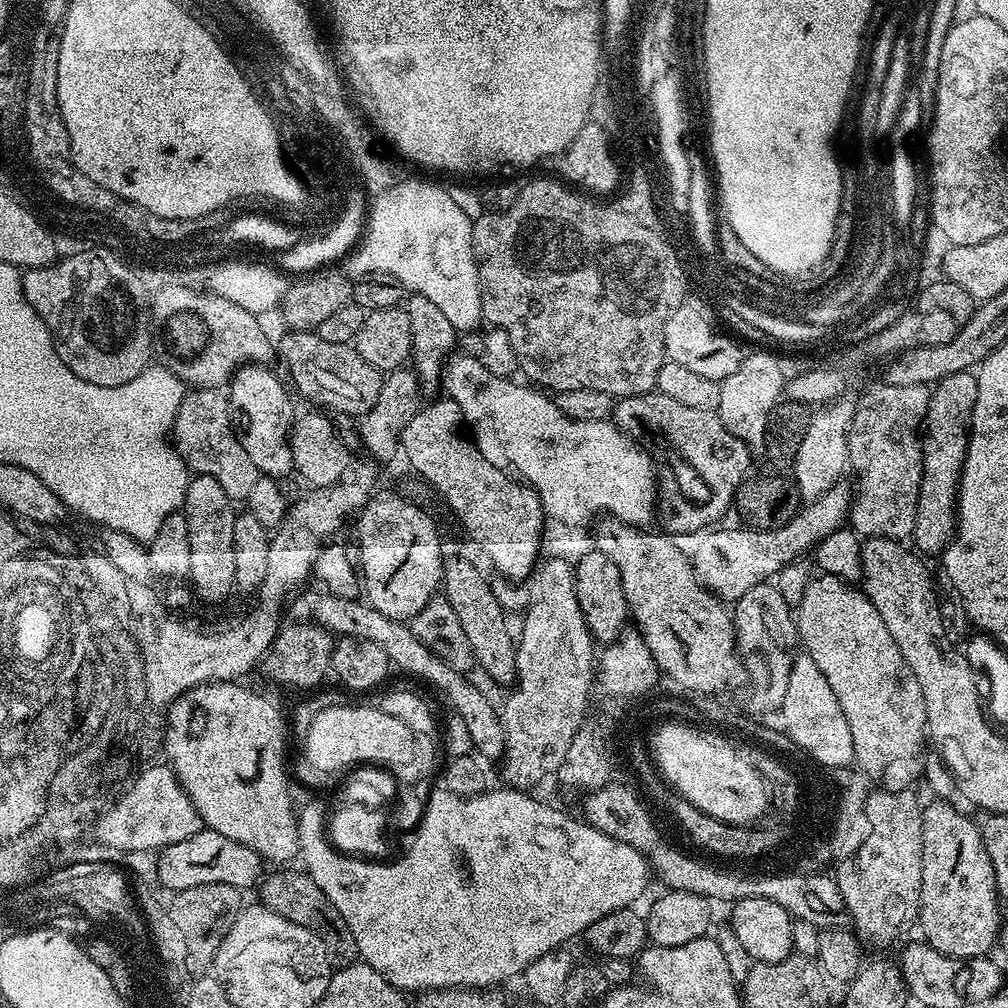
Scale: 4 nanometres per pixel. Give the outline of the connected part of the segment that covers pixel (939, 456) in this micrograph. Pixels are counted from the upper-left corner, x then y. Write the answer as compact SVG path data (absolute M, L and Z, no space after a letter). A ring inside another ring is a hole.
M975 371L950 374L936 381L931 389L930 406L922 425L922 482L918 490L918 506L912 536L921 553L939 557L956 535L960 479L968 453L968 433L974 402L978 402Z

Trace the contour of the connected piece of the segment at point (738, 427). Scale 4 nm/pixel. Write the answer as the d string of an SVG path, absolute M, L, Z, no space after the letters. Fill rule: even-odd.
M749 351L745 355L742 366L738 366L738 370L734 370L734 374L730 374L726 379L719 381L721 404L718 415L732 436L741 440L743 444L747 444L749 448L759 450L766 444L766 431L763 427L764 414L762 412L766 412L766 408L771 407L772 399L775 399L775 393L779 389L779 368L776 368L775 361L772 360L775 351L753 351ZM738 400L746 400L746 402L742 402L744 408L736 406ZM748 410L752 410L752 412L748 412Z

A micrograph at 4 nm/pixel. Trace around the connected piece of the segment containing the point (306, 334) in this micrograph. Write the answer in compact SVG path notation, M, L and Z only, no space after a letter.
M288 330L284 334L280 344L278 340L278 356L284 359L284 364L288 367L287 379L290 384L292 379L291 387L297 393L300 391L316 403L313 405L333 413L345 412L361 418L371 410L382 391L385 377L377 368L370 366L370 362L366 362L366 358L362 358L362 354L358 354L352 344L326 342L326 338L322 338L315 330Z

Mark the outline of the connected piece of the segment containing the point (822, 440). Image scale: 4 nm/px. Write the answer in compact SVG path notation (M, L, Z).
M846 399L842 404L836 404L828 411L816 416L815 422L808 421L806 435L801 438L803 447L800 448L800 457L792 460L791 475L799 492L799 499L804 502L817 500L822 494L841 481L840 476L849 467L848 462L848 427L856 409L851 399Z

